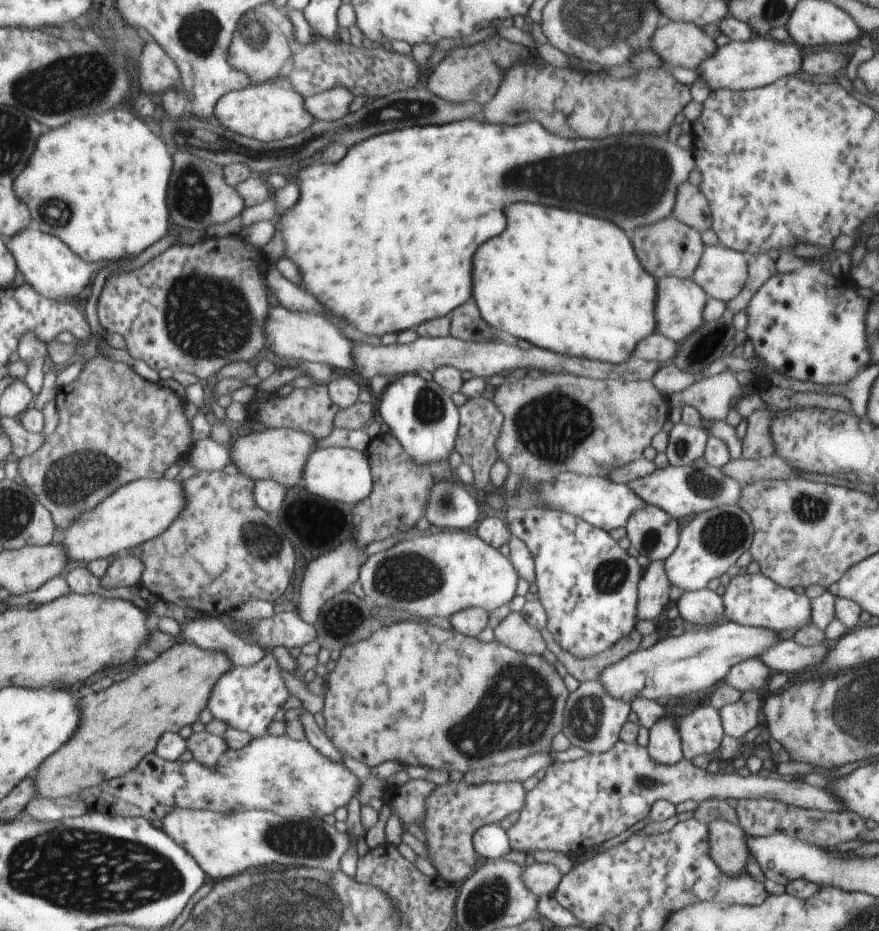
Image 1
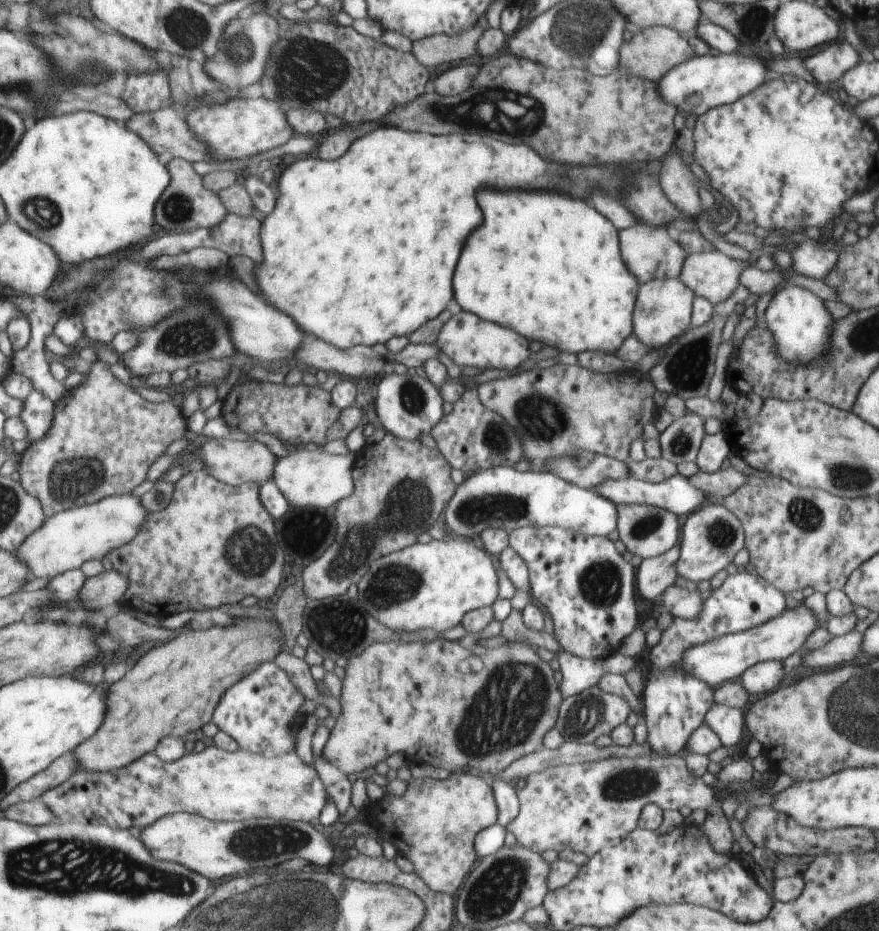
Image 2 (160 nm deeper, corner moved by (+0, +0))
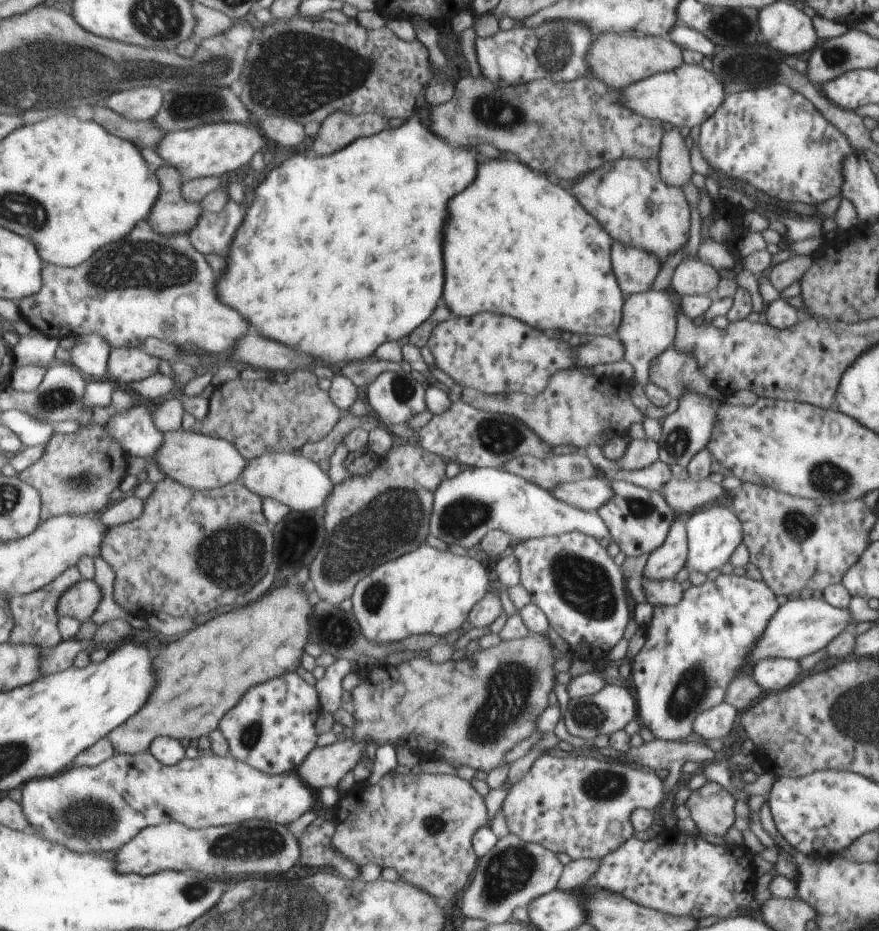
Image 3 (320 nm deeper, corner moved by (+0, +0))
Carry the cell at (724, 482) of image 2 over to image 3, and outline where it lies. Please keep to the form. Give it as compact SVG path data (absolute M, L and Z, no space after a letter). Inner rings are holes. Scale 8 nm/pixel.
M672 479L660 493L676 513L692 515L697 507L713 504L727 490L722 484L714 484L708 479L697 484L693 484L690 479Z

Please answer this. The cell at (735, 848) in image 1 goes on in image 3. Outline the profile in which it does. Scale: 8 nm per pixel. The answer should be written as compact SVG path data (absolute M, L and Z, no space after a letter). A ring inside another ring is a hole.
M708 782L692 791L685 805L701 836L724 837L735 823L736 801L720 784Z

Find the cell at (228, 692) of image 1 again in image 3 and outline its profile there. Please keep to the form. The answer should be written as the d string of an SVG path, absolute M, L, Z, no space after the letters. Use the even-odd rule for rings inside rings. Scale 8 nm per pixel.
M286 672L267 682L248 688L239 702L220 720L219 730L229 745L229 752L236 760L250 764L265 774L286 774L296 770L304 758L316 748L316 718L321 714L320 702L314 685L305 682L295 672Z

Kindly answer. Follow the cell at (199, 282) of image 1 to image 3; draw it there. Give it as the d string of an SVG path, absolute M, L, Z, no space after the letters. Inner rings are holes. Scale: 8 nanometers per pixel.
M128 346L112 349L109 353L108 376L125 388L130 382L144 380L158 373L161 361L162 358L150 357L150 354Z

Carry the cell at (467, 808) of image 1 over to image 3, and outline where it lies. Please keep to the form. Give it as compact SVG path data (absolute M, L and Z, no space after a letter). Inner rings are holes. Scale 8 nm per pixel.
M390 774L370 787L366 782L356 783L340 797L335 805L336 830L332 844L347 860L362 867L378 864L382 869L394 868L401 880L422 888L434 898L454 899L470 882L470 873L477 868L479 858L474 853L473 837L482 826L490 826L485 796L478 793L471 782L456 774Z

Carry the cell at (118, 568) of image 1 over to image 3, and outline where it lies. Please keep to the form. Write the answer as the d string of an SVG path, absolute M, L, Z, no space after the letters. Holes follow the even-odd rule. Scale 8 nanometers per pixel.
M82 579L72 589L68 589L56 606L58 616L76 618L80 623L92 618L102 599L100 587L94 579Z

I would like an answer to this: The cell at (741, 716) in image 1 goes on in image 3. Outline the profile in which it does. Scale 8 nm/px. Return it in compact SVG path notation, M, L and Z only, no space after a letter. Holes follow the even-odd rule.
M721 703L702 712L693 724L694 737L699 739L718 739L729 744L730 732L736 724L738 710L728 703Z

